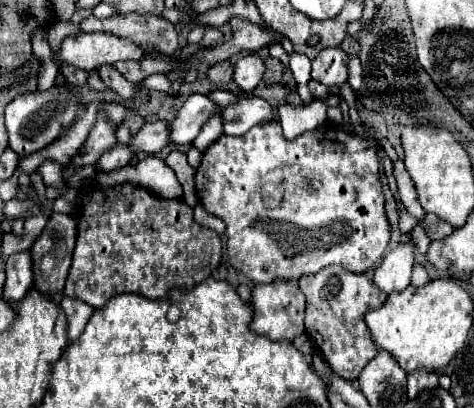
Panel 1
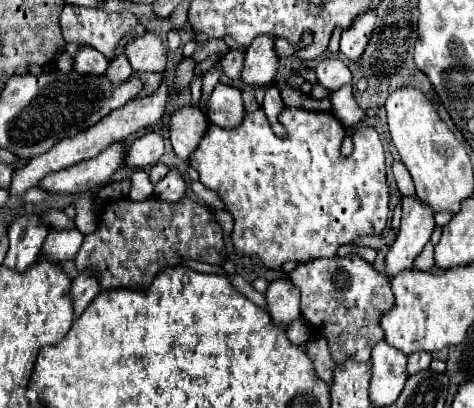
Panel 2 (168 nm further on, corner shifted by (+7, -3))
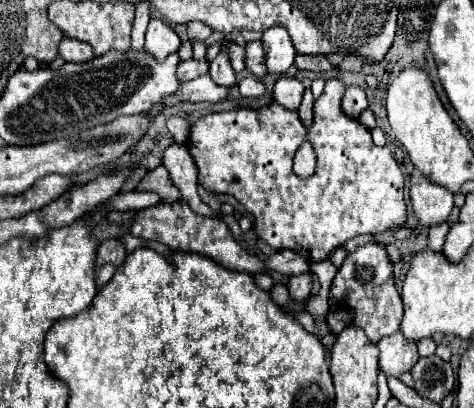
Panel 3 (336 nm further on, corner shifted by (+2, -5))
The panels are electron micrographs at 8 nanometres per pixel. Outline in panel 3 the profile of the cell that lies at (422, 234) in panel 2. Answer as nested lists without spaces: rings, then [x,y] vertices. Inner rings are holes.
[[[419,170],[411,174],[411,202],[421,226],[441,224],[453,208],[453,194],[439,184],[433,184]]]

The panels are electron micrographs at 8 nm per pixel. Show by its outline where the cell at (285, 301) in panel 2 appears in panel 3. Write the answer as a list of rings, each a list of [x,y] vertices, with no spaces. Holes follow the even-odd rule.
[[[307,272],[307,274],[299,274],[299,276],[291,276],[289,280],[289,294],[295,302],[303,302],[309,294],[311,294],[311,286],[313,286],[313,274]]]

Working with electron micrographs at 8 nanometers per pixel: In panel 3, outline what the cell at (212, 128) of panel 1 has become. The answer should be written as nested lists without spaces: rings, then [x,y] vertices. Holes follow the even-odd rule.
[[[221,50],[217,54],[217,58],[210,63],[209,76],[217,85],[227,87],[235,85],[237,76],[231,68],[231,62],[229,62],[229,56],[225,50]]]

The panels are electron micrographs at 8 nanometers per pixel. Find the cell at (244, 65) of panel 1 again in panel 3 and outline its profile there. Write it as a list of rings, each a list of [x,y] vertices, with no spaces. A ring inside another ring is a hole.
[[[273,26],[263,32],[263,48],[269,74],[285,74],[297,54],[289,32],[281,26]]]

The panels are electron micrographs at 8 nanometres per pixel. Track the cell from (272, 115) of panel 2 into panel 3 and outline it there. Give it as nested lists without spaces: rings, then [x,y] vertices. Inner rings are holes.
[[[247,76],[237,86],[239,86],[241,96],[245,96],[245,98],[255,98],[255,96],[265,94],[265,84],[261,84],[257,76]]]

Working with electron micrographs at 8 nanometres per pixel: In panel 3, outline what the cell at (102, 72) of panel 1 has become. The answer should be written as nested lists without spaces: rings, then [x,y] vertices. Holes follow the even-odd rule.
[[[63,36],[61,46],[59,46],[59,56],[65,62],[87,62],[93,58],[93,48],[81,40]]]

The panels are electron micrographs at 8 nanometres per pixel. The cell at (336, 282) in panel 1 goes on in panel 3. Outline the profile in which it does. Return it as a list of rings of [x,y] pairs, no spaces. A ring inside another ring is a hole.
[[[371,242],[347,254],[343,266],[333,278],[331,294],[337,298],[339,304],[345,304],[355,310],[353,324],[363,328],[373,344],[377,344],[383,336],[389,336],[399,330],[403,316],[403,302],[393,282],[393,264],[385,252],[385,246]]]

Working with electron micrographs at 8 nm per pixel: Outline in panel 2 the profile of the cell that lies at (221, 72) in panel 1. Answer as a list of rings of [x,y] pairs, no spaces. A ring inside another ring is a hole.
[[[228,50],[224,54],[220,54],[220,70],[230,78],[230,80],[238,80],[240,78],[240,70],[242,70],[242,60],[244,60],[244,52],[242,50]]]

